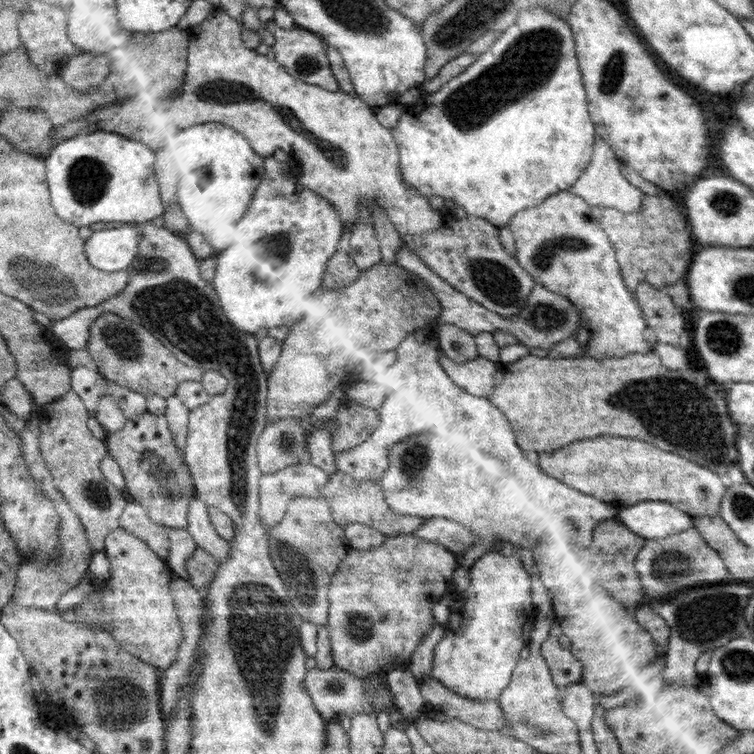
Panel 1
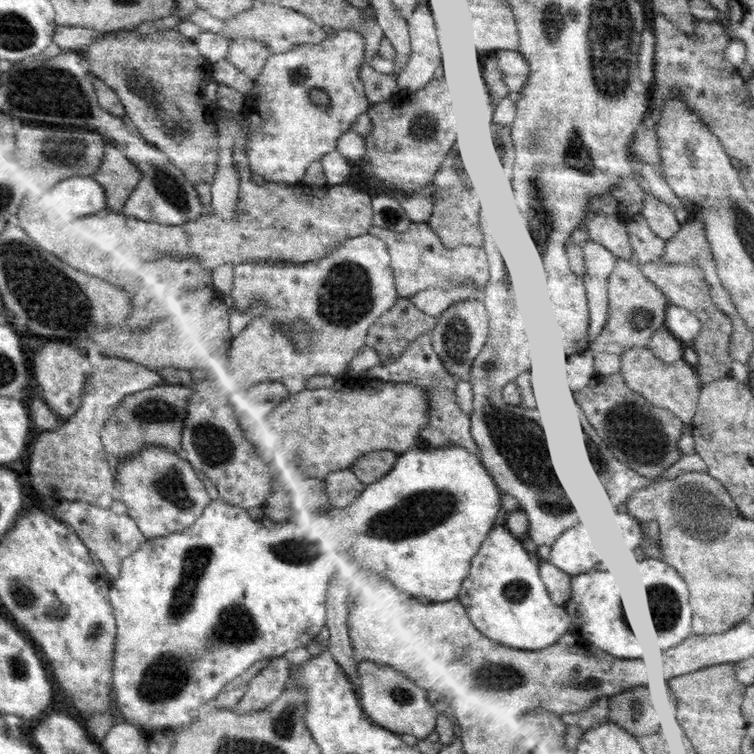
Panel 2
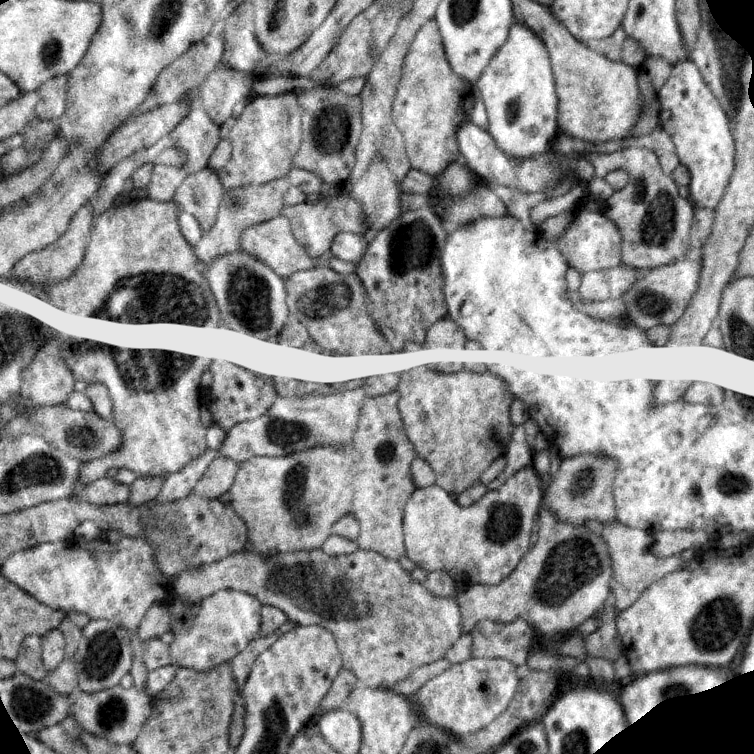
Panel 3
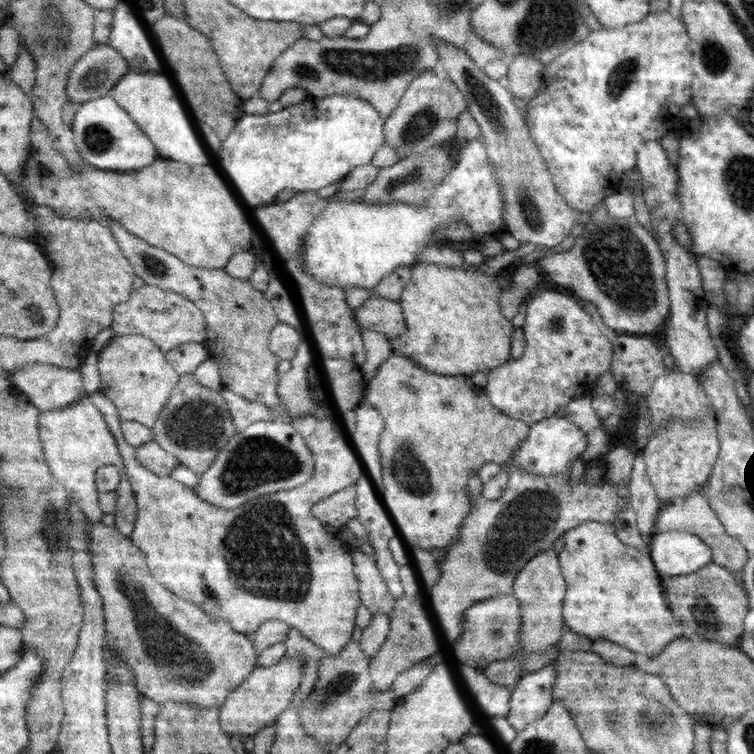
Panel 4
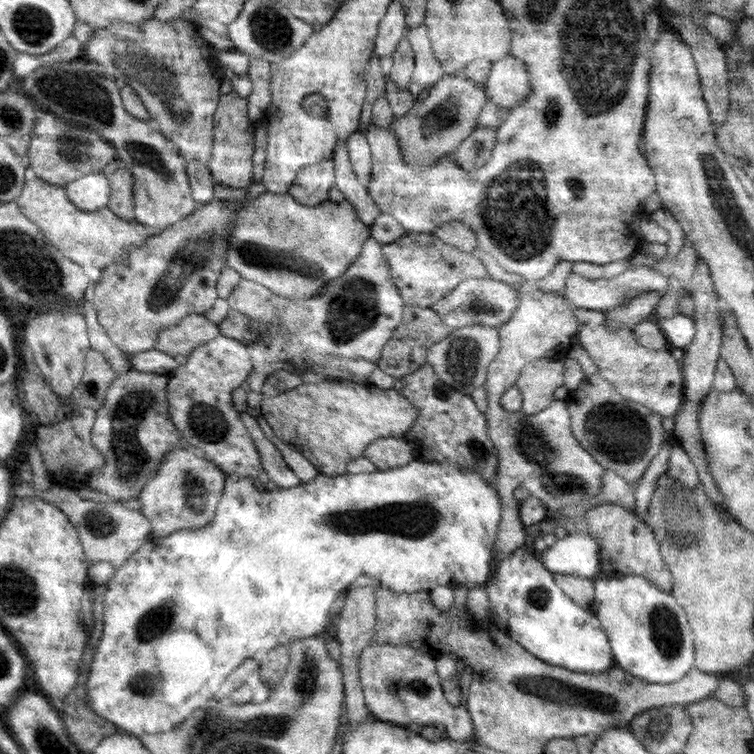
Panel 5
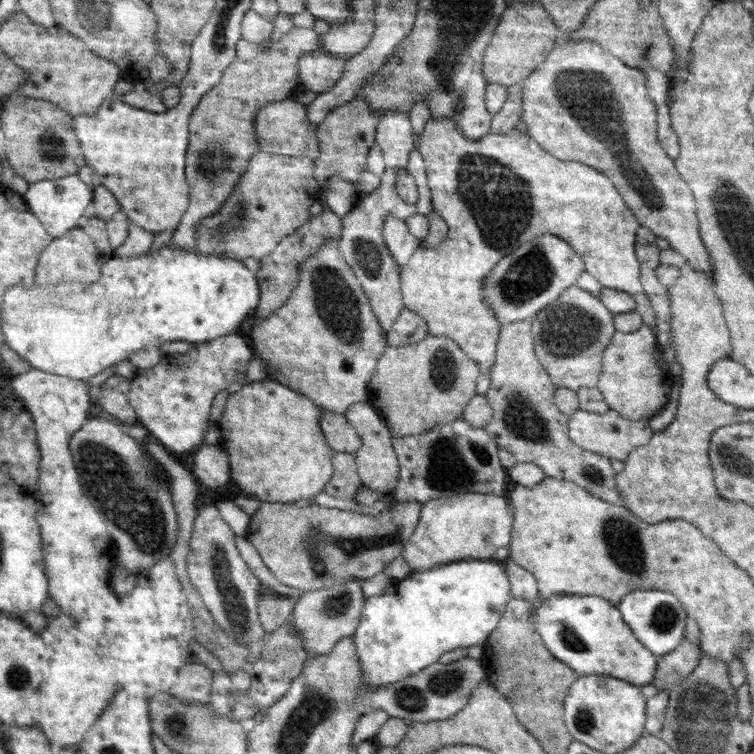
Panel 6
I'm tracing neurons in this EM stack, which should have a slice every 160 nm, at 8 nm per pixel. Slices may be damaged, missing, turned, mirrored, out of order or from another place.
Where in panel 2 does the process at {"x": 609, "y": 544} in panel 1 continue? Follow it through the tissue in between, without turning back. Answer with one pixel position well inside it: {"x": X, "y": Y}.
{"x": 118, "y": 175}

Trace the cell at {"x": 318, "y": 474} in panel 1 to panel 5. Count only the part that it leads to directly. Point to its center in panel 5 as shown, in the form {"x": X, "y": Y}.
{"x": 426, "y": 270}

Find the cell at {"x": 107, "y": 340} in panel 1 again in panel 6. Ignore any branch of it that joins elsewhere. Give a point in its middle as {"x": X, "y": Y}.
{"x": 611, "y": 435}

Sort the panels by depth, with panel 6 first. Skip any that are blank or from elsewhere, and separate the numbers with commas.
6, 4, 3, 5, 2, 1

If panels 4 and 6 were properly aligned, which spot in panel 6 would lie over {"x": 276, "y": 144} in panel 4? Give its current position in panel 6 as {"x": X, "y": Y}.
{"x": 457, "y": 619}

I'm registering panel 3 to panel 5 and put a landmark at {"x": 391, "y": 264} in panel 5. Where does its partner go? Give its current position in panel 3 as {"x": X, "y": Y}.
{"x": 249, "y": 424}

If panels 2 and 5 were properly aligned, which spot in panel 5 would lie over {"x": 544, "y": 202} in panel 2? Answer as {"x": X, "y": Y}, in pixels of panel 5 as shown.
{"x": 530, "y": 219}

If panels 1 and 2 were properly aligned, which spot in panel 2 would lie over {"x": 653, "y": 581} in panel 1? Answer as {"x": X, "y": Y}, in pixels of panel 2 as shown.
{"x": 103, "y": 136}

